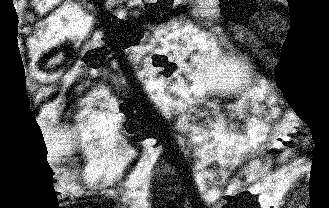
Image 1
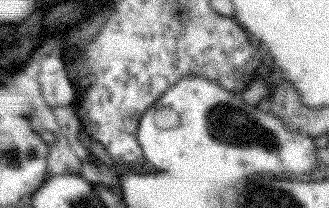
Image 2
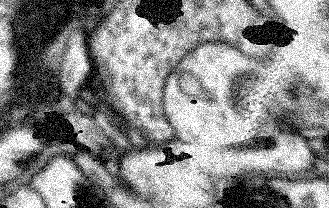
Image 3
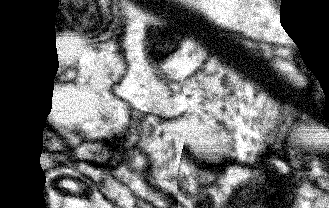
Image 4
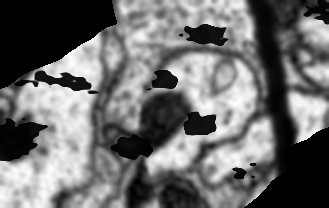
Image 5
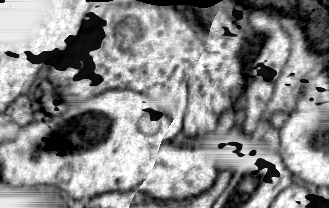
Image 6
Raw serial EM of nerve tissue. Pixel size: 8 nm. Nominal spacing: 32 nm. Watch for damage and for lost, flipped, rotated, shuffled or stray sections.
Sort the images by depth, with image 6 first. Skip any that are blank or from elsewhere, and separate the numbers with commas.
6, 2, 5, 3, 1, 4

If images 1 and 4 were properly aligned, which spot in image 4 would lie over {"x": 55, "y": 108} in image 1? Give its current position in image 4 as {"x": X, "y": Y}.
{"x": 61, "y": 146}

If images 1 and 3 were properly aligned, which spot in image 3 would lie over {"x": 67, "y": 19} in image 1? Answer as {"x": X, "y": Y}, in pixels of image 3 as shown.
{"x": 56, "y": 189}

